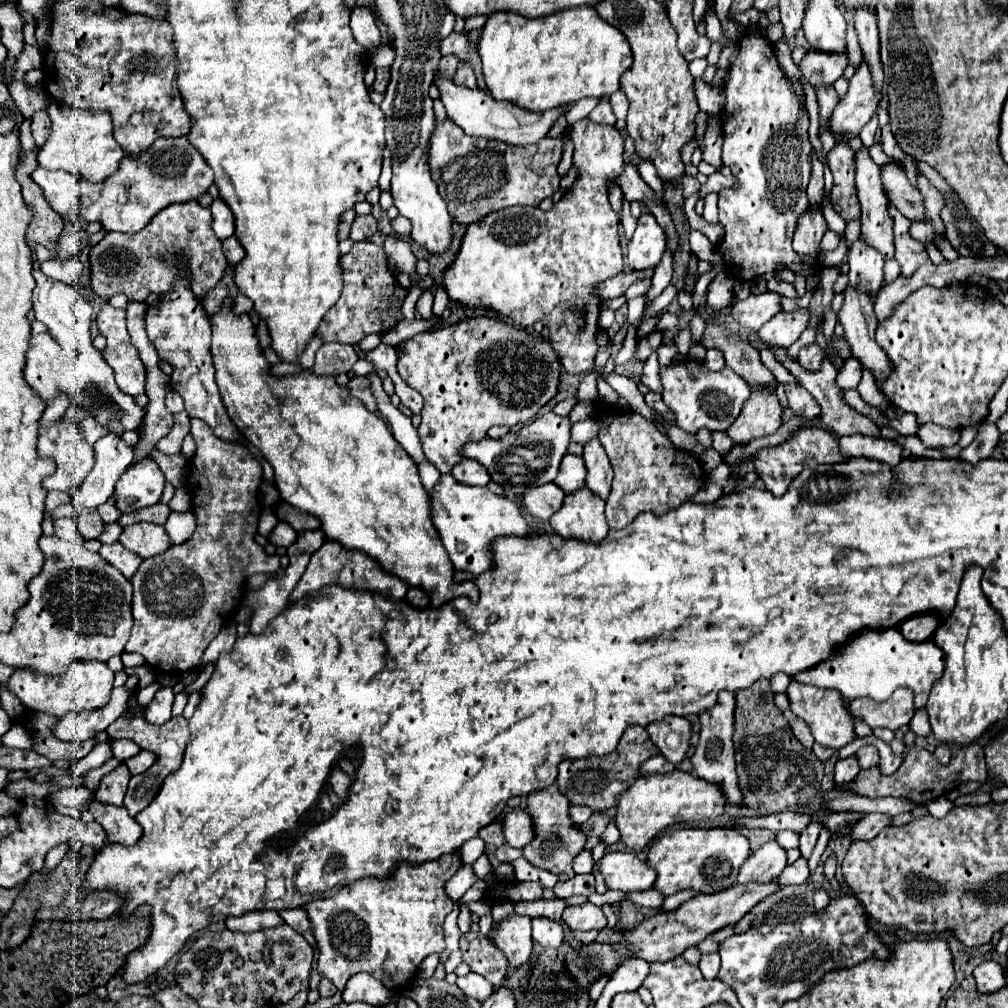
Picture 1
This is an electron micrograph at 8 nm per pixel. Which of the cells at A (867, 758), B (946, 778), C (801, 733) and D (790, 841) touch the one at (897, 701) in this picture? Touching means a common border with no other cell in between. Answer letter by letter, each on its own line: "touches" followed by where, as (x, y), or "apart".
A: apart
B: apart
C: apart
D: apart

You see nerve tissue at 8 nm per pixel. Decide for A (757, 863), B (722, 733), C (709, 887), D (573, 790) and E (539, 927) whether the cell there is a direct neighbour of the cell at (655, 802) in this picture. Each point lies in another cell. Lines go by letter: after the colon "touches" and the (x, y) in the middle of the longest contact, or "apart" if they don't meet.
A: apart
B: touches (712, 782)
C: touches (662, 833)
D: touches (625, 792)
E: apart

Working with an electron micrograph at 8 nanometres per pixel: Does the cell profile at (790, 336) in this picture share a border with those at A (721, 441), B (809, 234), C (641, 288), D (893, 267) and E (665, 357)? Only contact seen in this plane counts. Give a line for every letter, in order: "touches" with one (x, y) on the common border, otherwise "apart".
A: apart
B: apart
C: apart
D: apart
E: apart

